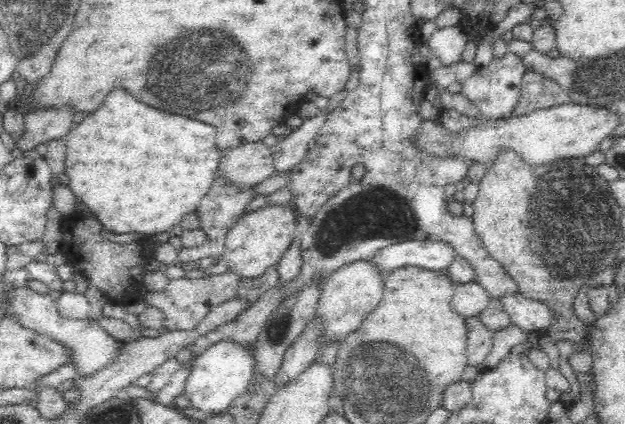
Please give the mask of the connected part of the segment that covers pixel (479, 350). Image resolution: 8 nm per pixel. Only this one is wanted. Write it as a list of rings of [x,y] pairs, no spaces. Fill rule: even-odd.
[[[466,317],[466,327],[469,335],[466,349],[468,365],[481,366],[491,351],[494,332],[478,317]]]

